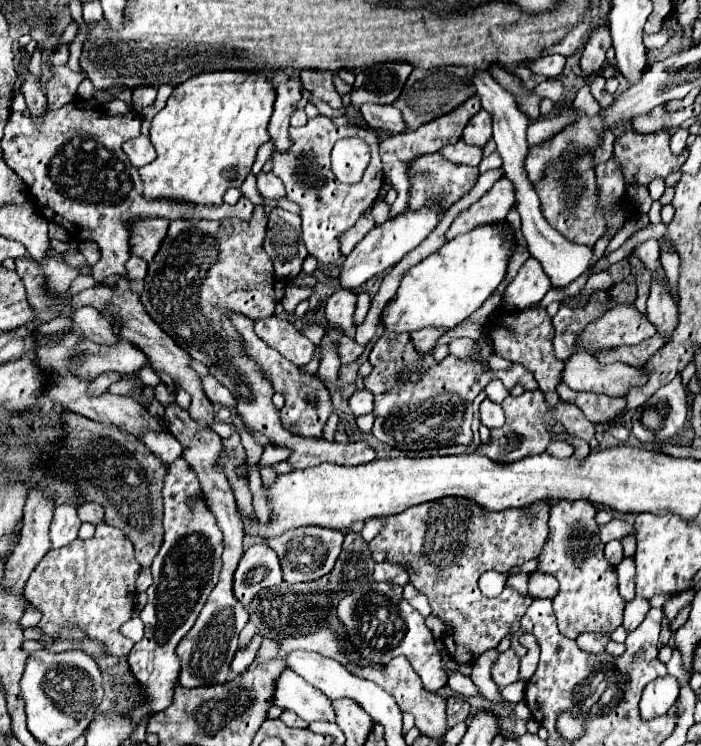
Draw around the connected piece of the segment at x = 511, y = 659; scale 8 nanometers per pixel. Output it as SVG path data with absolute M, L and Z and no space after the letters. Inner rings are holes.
M513 649L499 655L499 661L493 667L493 681L499 685L499 689L519 681L519 657Z

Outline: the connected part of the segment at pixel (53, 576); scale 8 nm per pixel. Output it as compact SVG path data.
M99 523L93 539L75 539L59 551L49 551L33 569L25 597L41 609L43 619L39 627L57 637L63 627L79 627L89 639L103 643L105 653L113 657L129 655L133 641L119 633L119 627L131 619L135 581L141 565L133 555L133 543L123 531Z

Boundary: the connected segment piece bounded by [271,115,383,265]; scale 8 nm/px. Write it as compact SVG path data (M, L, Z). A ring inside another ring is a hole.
M321 115L309 119L305 127L291 127L289 133L293 145L287 153L275 153L271 157L273 173L283 181L287 189L287 199L297 203L301 209L299 215L303 219L303 241L309 255L313 255L319 261L319 265L333 265L339 259L339 235L351 225L355 225L363 211L371 207L383 185L379 139L373 133L353 125L335 127L331 119ZM343 137L361 137L371 147L371 163L365 169L363 179L355 185L337 181L331 171L331 149Z

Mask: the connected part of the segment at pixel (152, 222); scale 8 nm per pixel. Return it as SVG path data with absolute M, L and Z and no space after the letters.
M143 217L143 219L135 219L135 227L131 229L131 255L137 255L145 261L151 261L155 257L155 253L159 251L159 243L163 241L165 233L167 233L169 221L165 217Z

